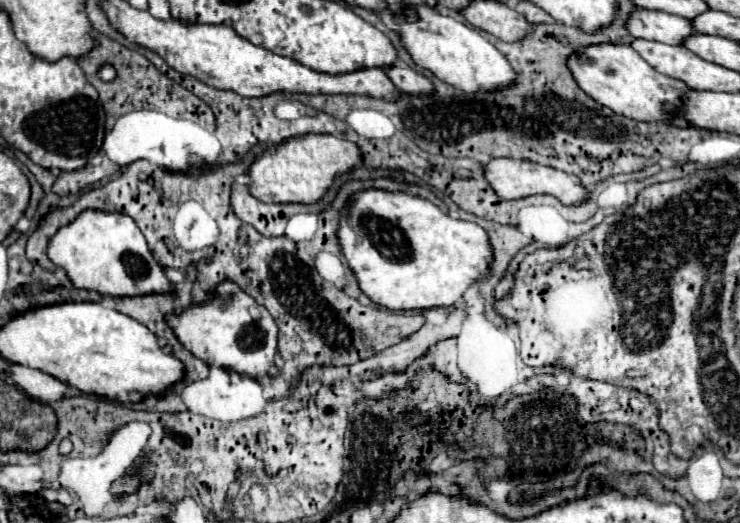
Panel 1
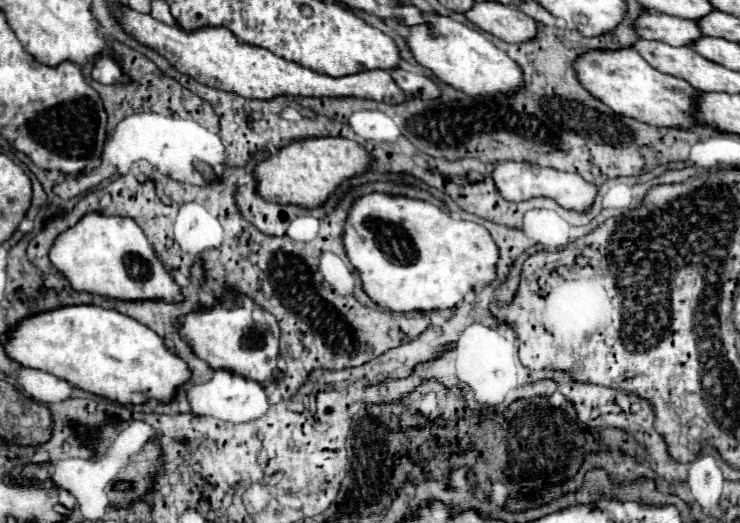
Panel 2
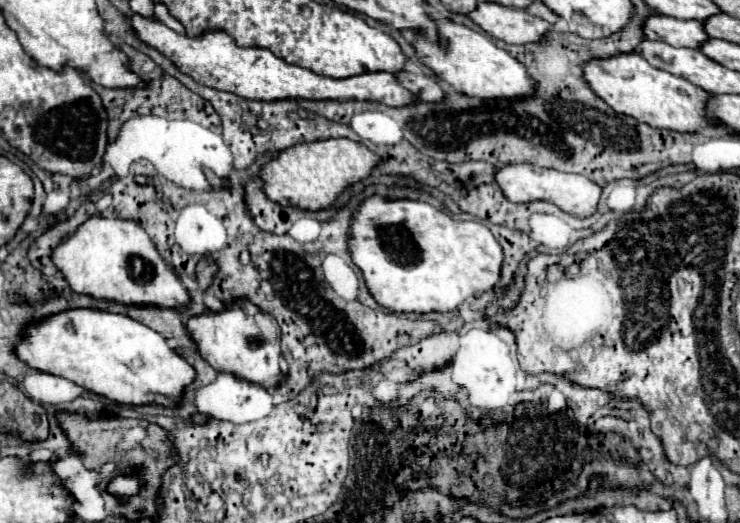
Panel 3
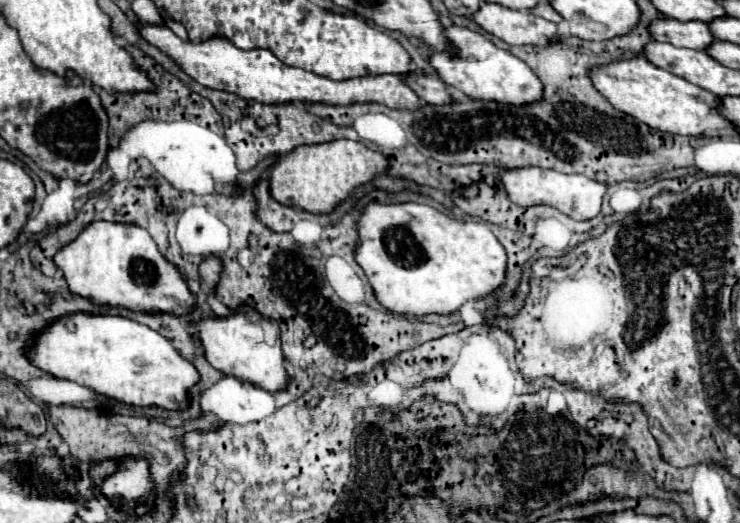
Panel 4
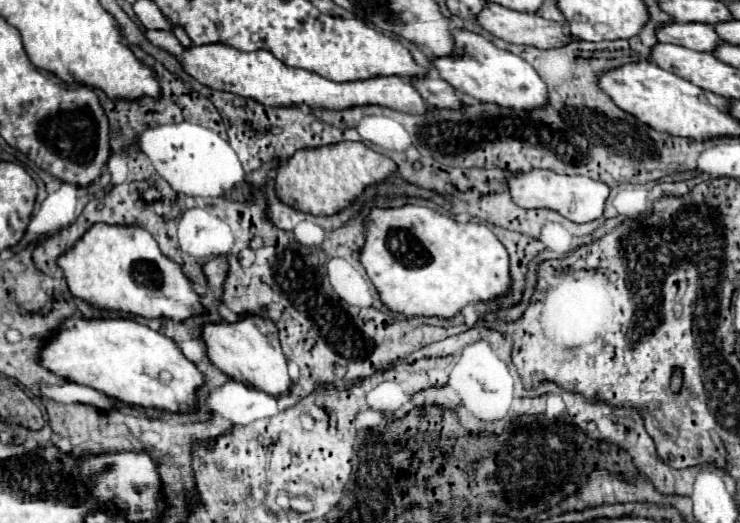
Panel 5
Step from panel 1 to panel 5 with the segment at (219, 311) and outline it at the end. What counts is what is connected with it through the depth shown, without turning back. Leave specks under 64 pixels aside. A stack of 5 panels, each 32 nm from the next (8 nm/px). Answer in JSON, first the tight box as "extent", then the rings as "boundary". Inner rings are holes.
{"extent":[202,316,292,398],"boundary":[[[246,316],[238,322],[224,324],[208,324],[202,330],[202,340],[206,342],[208,356],[222,372],[226,372],[232,380],[248,384],[256,390],[262,390],[274,398],[286,396],[290,392],[292,380],[286,368],[286,356],[282,354],[276,326],[260,316]]]}

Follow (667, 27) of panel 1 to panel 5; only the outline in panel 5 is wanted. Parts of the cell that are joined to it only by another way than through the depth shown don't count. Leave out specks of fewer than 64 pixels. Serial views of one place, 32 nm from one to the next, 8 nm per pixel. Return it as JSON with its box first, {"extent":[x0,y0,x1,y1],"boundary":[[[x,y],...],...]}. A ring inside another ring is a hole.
{"extent":[658,22,722,52],"boundary":[[[670,22],[662,30],[658,30],[660,42],[678,44],[684,48],[692,48],[698,52],[714,52],[722,42],[710,24],[680,24]]]}

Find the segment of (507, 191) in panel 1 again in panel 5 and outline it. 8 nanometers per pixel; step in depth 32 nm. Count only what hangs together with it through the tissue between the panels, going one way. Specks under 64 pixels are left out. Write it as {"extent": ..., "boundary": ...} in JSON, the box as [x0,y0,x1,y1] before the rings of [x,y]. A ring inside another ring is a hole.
{"extent":[510,170,610,224],"boundary":[[[530,170],[522,174],[512,174],[510,176],[510,192],[512,200],[520,208],[548,208],[556,210],[564,218],[576,222],[576,224],[586,224],[594,222],[604,214],[604,204],[610,196],[610,188],[604,182],[586,178],[586,176],[566,176],[566,174],[556,174],[552,170]]]}

